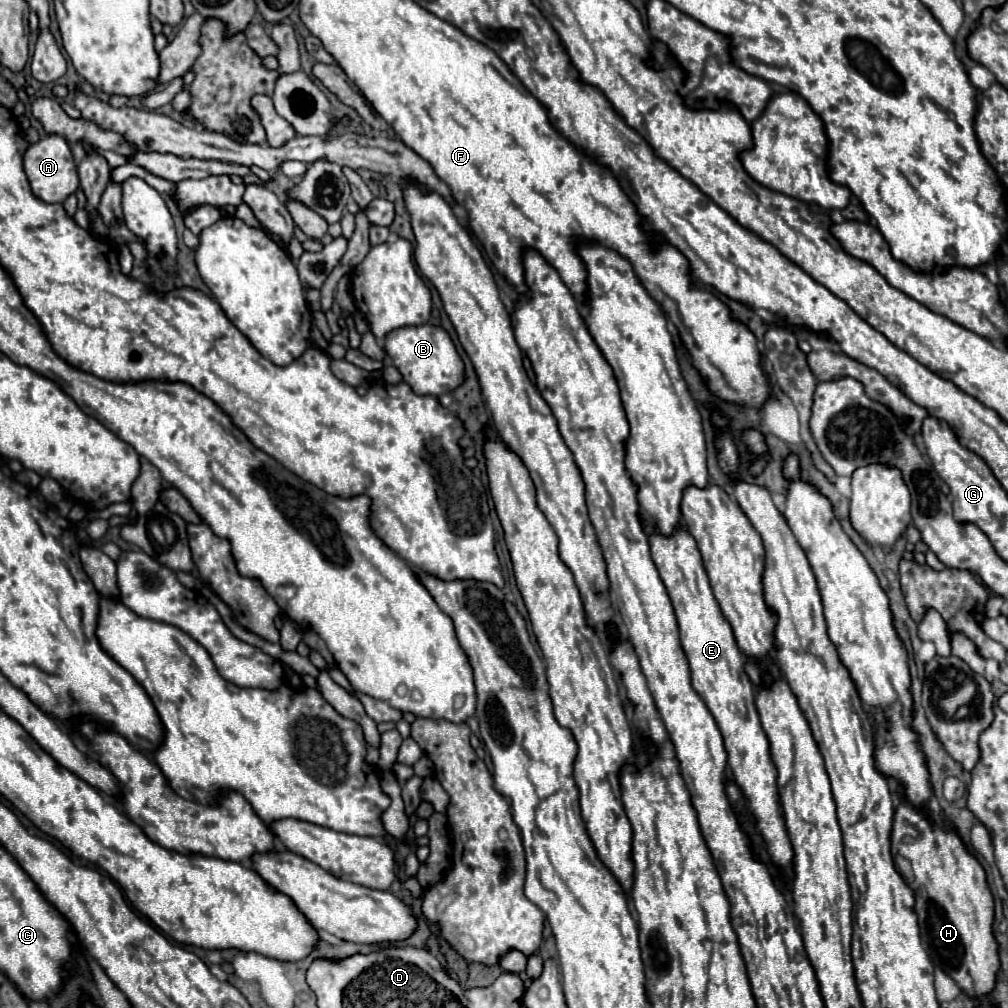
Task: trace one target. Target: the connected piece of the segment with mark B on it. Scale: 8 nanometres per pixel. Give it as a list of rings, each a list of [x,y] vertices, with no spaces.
[[[422,324],[422,326],[404,326],[398,330],[392,330],[386,336],[384,350],[392,358],[400,374],[404,376],[404,382],[412,386],[416,394],[442,396],[446,392],[452,392],[464,382],[464,364],[454,348],[452,338],[440,326]]]

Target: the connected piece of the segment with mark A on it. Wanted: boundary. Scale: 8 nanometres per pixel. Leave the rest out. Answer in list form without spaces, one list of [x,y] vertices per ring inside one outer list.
[[[50,134],[50,136],[38,140],[36,144],[32,144],[26,150],[26,154],[24,154],[24,172],[30,180],[32,192],[38,198],[42,198],[44,202],[64,202],[78,188],[78,174],[76,174],[74,156],[70,152],[68,142],[58,134]]]

